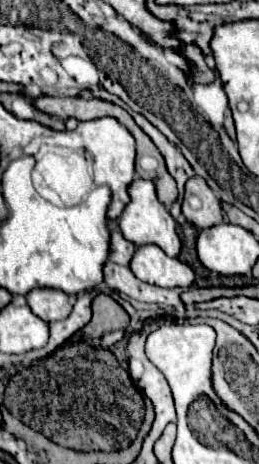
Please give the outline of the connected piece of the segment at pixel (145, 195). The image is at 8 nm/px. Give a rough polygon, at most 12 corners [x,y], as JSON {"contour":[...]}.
{"contour":[[135,178],[119,218],[135,246],[155,244],[177,258],[177,224],[155,194]]}

